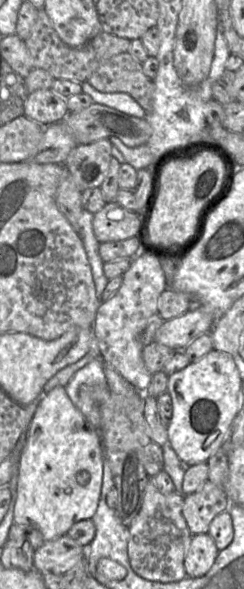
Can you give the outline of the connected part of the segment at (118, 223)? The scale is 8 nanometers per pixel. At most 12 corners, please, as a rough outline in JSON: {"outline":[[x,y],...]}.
{"outline":[[116,202],[93,217],[100,243],[140,236],[140,218]]}

